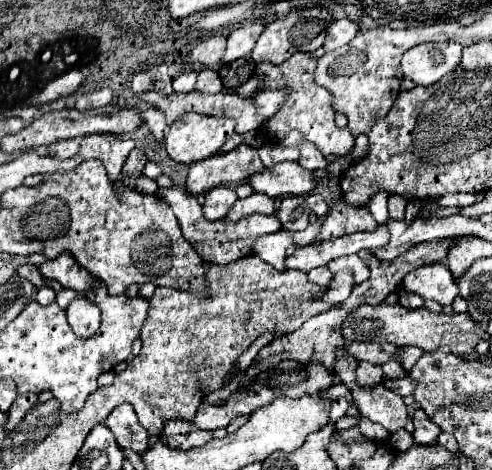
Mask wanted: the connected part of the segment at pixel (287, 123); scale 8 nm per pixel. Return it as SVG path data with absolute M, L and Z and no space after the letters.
M297 52L295 56L291 56L289 60L285 60L279 66L273 64L259 64L255 68L255 74L263 74L265 82L261 88L289 88L291 94L287 98L287 106L283 106L271 120L267 120L267 124L263 124L263 128L273 136L273 140L281 140L285 138L285 134L293 128L297 128L301 132L301 136L315 144L323 156L335 156L335 158L345 158L345 156L353 156L355 150L355 138L349 132L349 128L337 128L333 116L333 108L331 108L331 94L321 88L319 84L315 84L313 80L313 70L315 70L315 60L309 54Z

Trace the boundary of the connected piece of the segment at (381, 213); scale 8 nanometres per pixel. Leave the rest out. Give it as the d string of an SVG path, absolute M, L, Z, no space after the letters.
M375 196L375 200L371 200L369 210L373 214L373 218L377 220L377 224L385 224L387 222L387 196Z

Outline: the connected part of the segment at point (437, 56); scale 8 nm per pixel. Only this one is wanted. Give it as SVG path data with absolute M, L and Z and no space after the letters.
M459 42L419 44L403 54L401 72L417 86L431 86L453 72L461 62Z

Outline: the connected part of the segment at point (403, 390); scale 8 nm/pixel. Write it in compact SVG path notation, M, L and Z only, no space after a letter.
M405 376L405 378L401 378L401 380L383 380L383 384L385 384L391 392L399 394L401 398L413 396L413 392L415 392L415 388L417 388L417 384L415 384L415 380L413 380L411 376Z

